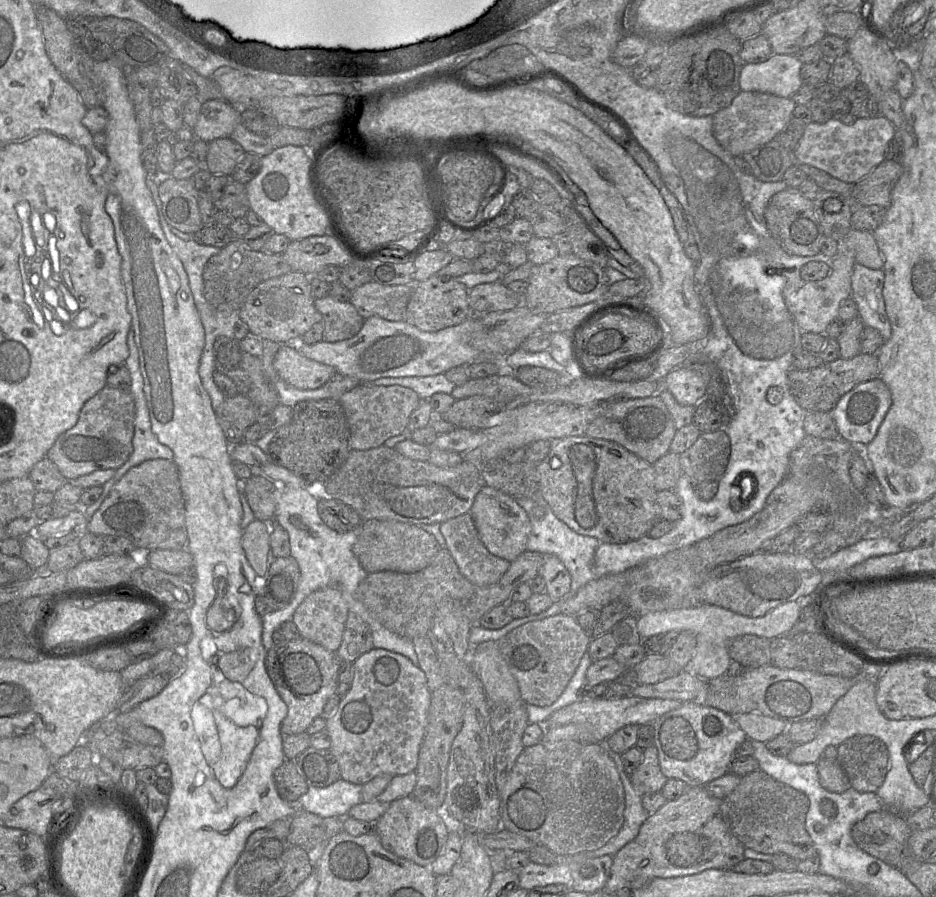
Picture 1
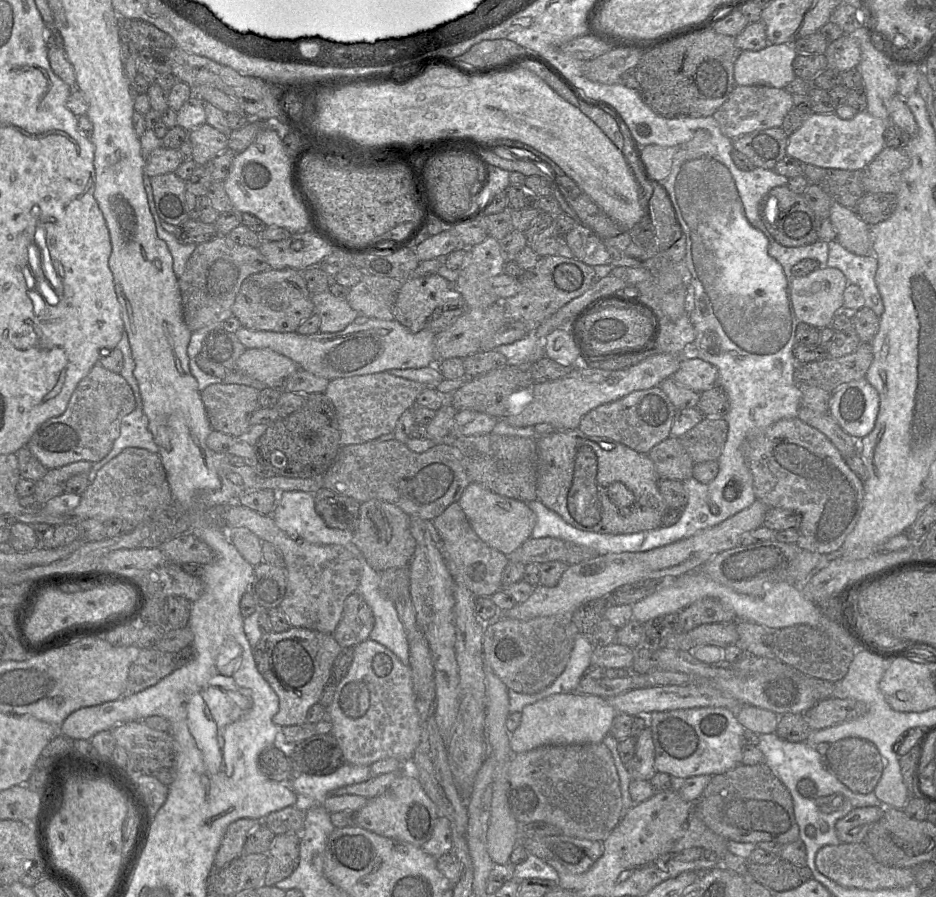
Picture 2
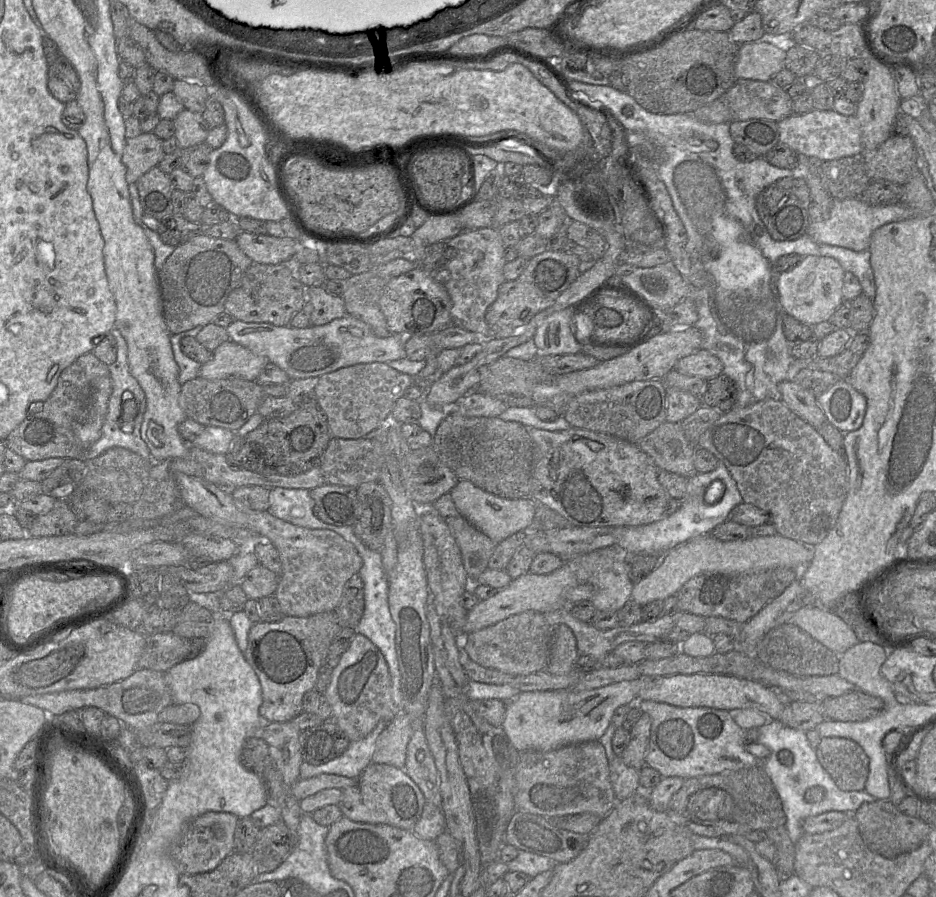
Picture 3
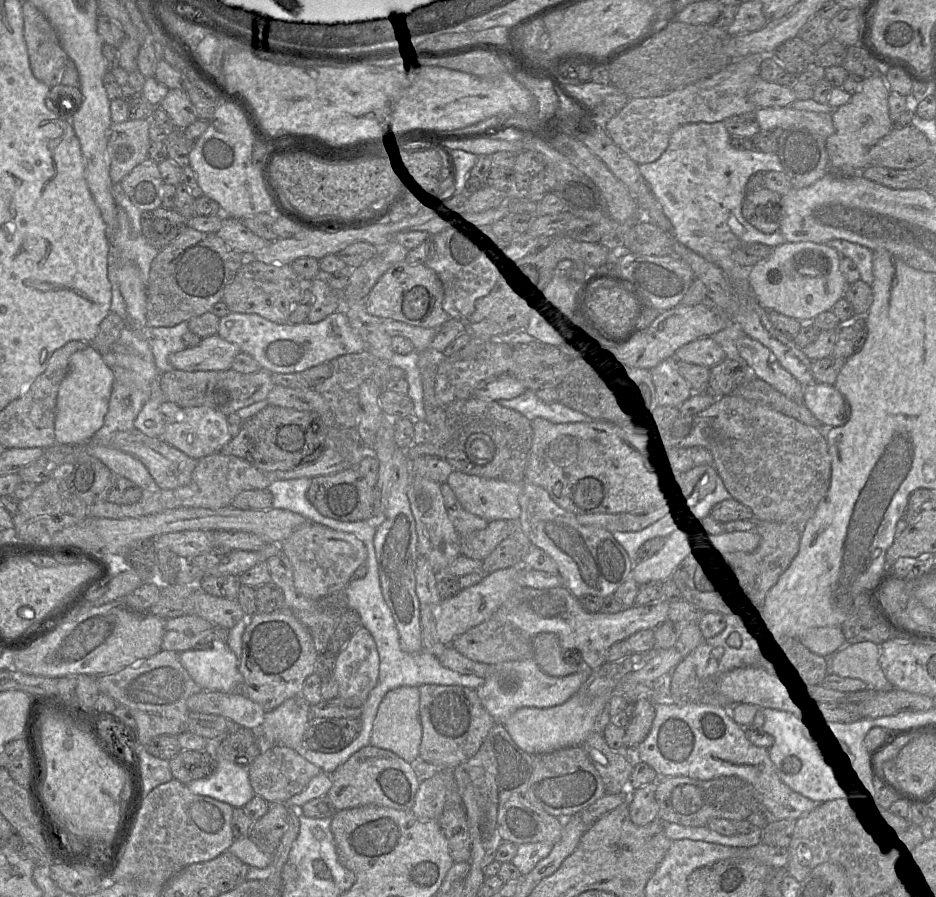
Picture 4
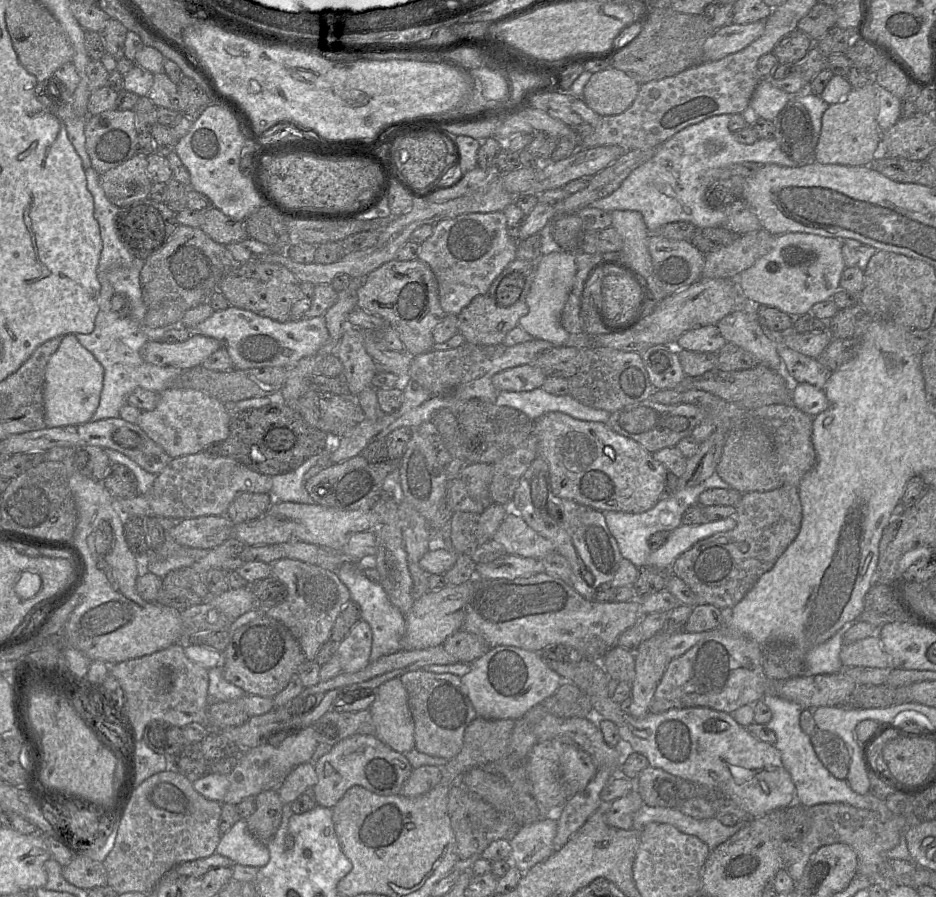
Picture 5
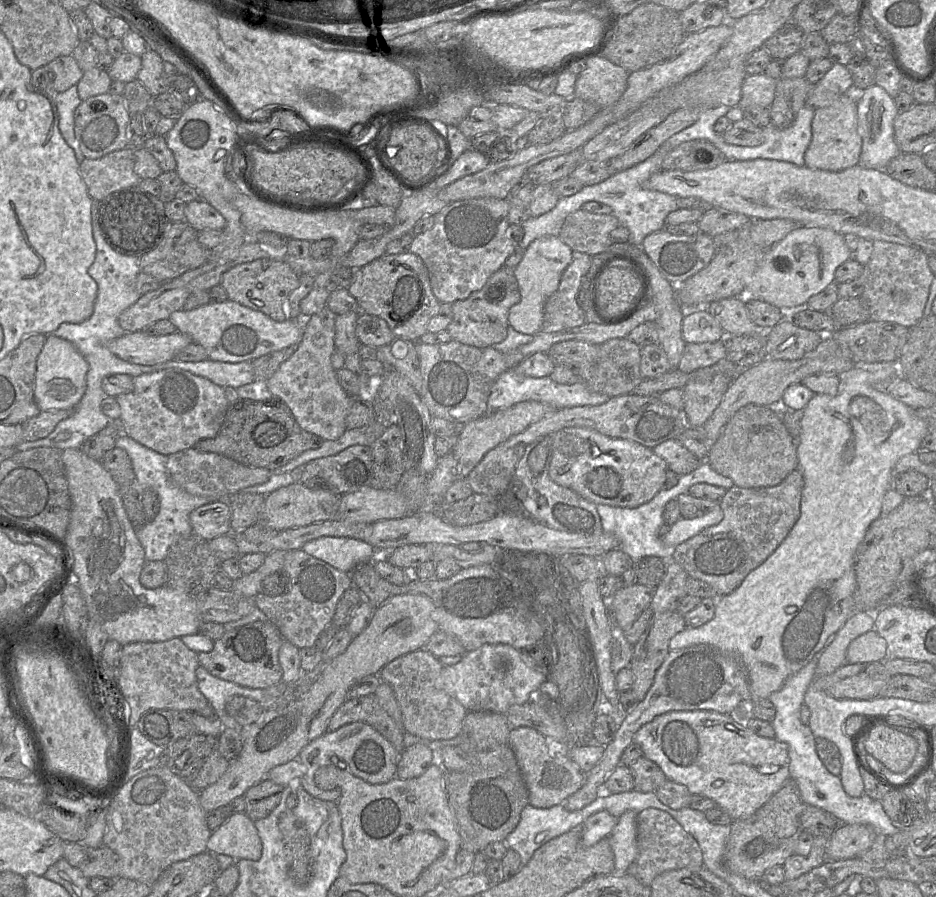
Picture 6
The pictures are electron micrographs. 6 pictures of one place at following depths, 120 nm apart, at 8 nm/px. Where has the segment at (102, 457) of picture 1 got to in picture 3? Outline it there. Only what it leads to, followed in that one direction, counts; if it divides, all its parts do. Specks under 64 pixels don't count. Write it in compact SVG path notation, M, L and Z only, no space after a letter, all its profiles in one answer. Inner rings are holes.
M91 352L80 356L69 367L63 370L49 398L32 406L24 421L4 440L7 448L27 461L38 461L49 458L74 458L83 461L83 452L87 449L83 449L76 440L74 424L80 417L80 410L89 391L95 387L95 381L104 377L110 378L108 365L98 360Z

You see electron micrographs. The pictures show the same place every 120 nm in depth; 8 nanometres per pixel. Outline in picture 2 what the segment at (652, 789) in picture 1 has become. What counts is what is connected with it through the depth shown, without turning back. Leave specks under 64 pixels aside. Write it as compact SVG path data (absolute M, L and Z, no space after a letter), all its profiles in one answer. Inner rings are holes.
M646 727L636 739L636 749L626 767L632 779L648 780L657 772L654 766L655 748L651 729Z

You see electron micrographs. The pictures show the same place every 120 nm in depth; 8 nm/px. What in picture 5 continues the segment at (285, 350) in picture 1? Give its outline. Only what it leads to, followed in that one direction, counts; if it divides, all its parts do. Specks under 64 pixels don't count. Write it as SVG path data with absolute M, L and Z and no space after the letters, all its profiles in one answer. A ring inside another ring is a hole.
M191 334L187 340L177 343L148 340L141 350L141 356L153 365L187 370L201 366L208 356L222 347L217 339Z

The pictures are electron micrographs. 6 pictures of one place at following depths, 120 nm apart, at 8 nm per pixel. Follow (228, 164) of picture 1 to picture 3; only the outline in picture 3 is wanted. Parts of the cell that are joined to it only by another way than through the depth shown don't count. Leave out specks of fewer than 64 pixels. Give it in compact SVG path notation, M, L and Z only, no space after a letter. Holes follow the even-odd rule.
M184 109L172 121L175 127L174 138L182 150L204 143L212 129L202 118L201 113L188 109Z

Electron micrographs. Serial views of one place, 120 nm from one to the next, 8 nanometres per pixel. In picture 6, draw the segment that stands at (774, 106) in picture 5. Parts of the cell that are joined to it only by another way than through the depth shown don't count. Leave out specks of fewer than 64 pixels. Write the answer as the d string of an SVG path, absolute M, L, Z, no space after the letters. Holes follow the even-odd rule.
M764 73L748 74L742 85L742 99L739 106L754 104L770 108L775 98L776 83L776 79Z

